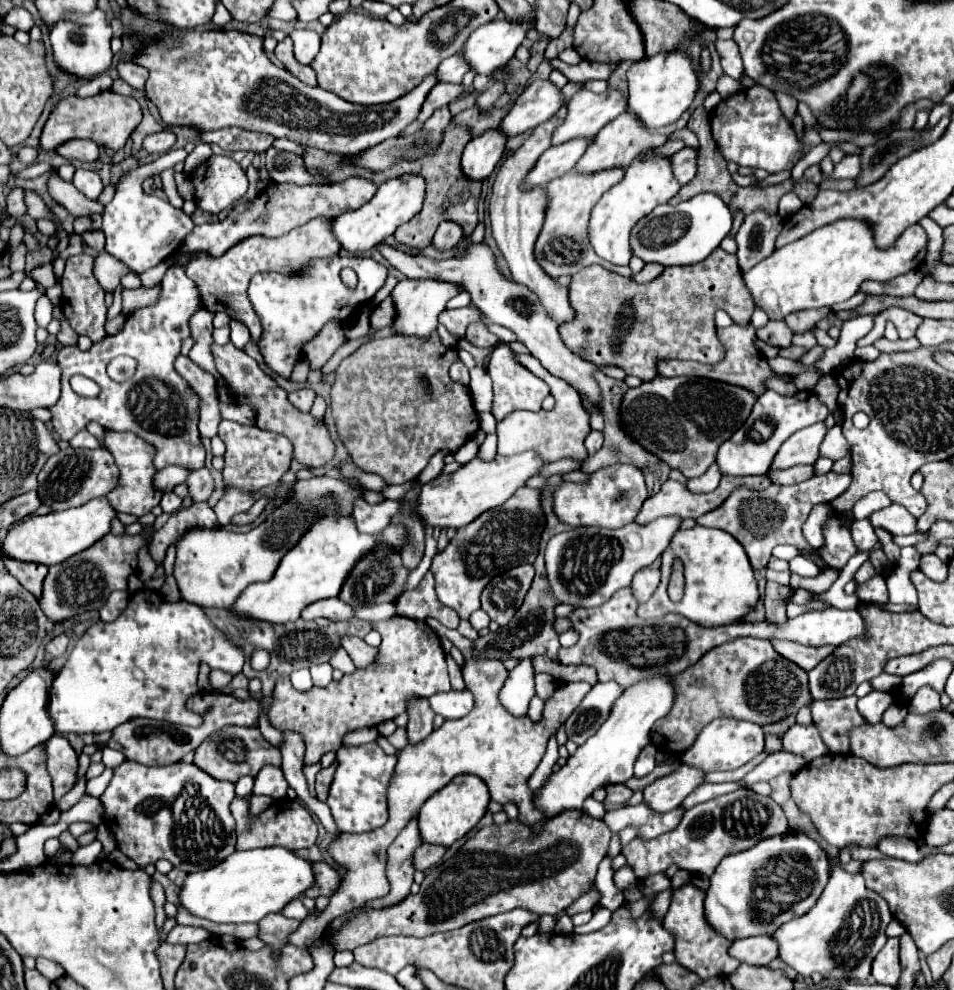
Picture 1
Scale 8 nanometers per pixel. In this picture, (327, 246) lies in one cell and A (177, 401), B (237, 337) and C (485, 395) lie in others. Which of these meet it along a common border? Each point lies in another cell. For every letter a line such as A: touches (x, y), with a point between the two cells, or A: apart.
A: touches (195, 284)
B: touches (244, 325)
C: apart

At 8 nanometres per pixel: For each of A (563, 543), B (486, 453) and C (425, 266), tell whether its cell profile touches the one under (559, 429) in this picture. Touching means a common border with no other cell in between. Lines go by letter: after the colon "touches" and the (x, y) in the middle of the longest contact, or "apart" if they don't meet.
A: apart
B: touches (497, 443)
C: touches (555, 375)

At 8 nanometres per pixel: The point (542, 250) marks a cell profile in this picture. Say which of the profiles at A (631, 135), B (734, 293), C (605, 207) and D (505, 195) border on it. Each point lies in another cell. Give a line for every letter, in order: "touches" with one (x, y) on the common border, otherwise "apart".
A: touches (598, 171)
B: touches (602, 267)
C: touches (587, 228)
D: touches (538, 236)

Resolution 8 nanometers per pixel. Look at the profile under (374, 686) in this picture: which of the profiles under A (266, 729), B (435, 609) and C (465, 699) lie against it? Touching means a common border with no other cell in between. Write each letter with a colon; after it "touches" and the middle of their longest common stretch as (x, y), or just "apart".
A: touches (272, 725)
B: touches (411, 618)
C: touches (440, 692)

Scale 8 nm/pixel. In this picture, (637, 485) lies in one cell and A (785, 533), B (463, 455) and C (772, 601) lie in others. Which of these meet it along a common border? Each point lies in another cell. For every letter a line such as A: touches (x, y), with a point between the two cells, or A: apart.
A: apart
B: apart
C: apart

